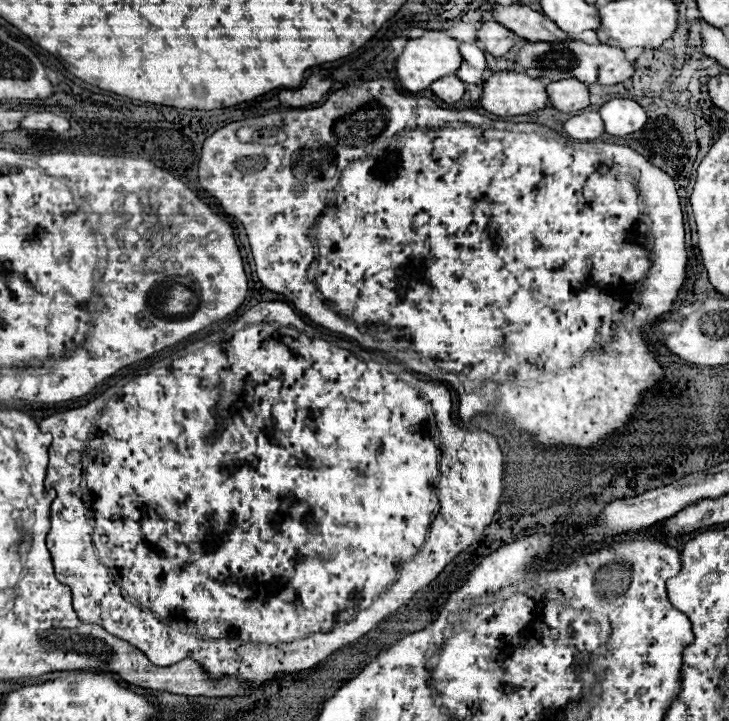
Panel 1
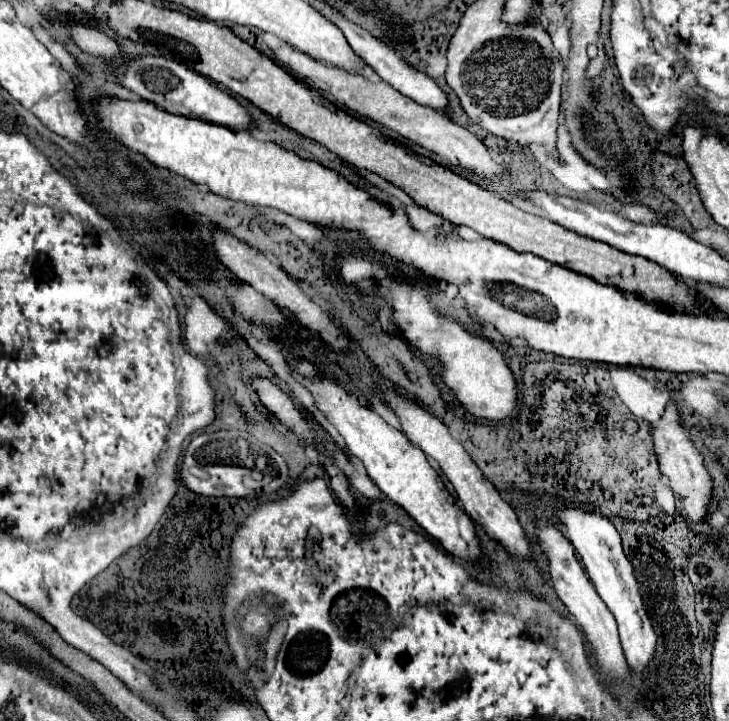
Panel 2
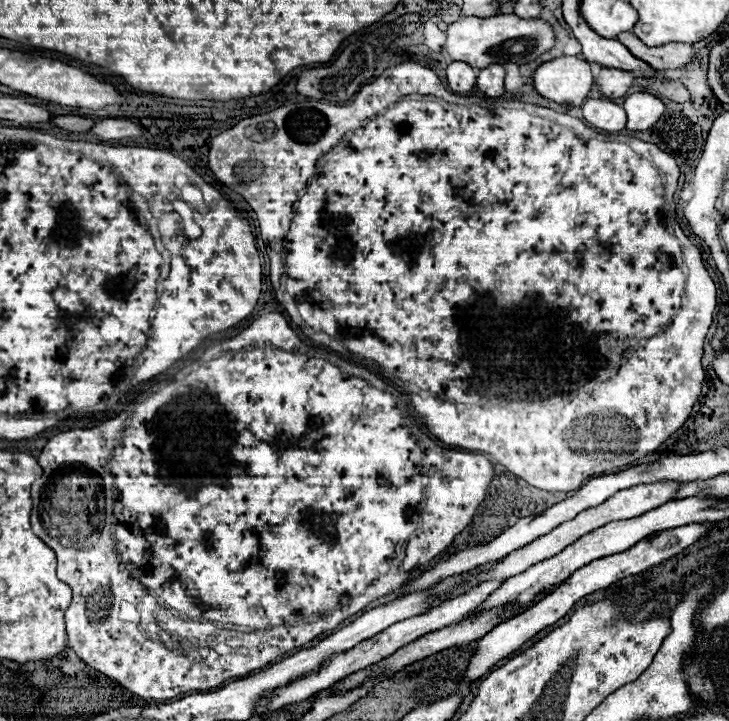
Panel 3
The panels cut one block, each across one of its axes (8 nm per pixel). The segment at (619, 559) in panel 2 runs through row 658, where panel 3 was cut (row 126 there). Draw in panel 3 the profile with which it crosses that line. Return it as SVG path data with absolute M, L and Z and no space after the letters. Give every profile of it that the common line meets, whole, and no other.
M634 92L626 98L624 110L628 114L628 130L648 130L664 114L664 104L650 92Z

